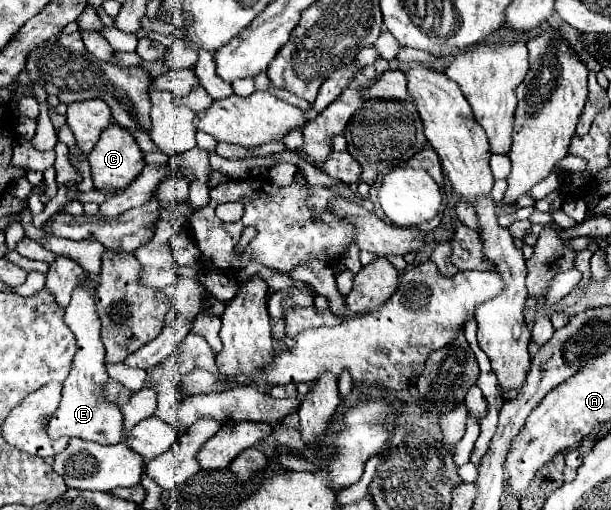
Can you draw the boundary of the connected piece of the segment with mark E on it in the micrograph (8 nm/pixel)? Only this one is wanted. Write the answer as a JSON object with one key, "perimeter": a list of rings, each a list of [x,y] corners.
{"perimeter":[[[89,275],[87,279],[89,283],[81,281],[73,289],[71,303],[65,307],[63,321],[77,339],[77,353],[73,357],[71,371],[67,379],[63,381],[63,397],[61,397],[59,409],[55,411],[55,415],[51,417],[47,425],[47,433],[51,439],[59,439],[65,435],[65,437],[89,439],[101,445],[115,445],[123,441],[123,417],[121,417],[119,407],[109,405],[107,401],[101,401],[101,385],[105,383],[107,373],[105,373],[105,359],[103,359],[105,347],[99,337],[101,323],[99,323],[99,315],[95,307],[95,293],[97,293],[99,283]]]}

